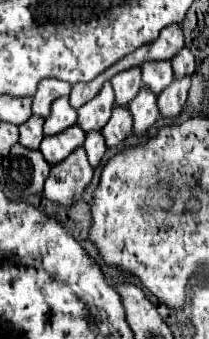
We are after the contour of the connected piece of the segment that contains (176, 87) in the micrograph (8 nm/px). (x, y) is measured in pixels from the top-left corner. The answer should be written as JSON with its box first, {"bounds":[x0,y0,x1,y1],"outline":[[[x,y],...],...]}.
{"bounds":[158,76,190,116],"outline":[[[184,76],[184,80],[172,80],[160,94],[158,94],[158,108],[164,116],[176,116],[182,110],[182,104],[186,102],[190,88],[190,76]]]}

